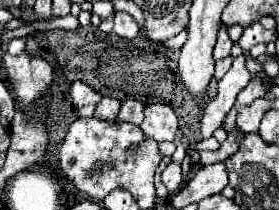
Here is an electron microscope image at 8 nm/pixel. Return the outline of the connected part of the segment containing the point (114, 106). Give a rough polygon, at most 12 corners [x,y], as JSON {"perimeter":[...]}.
{"perimeter":[[103,98],[97,104],[95,118],[113,122],[121,102]]}

